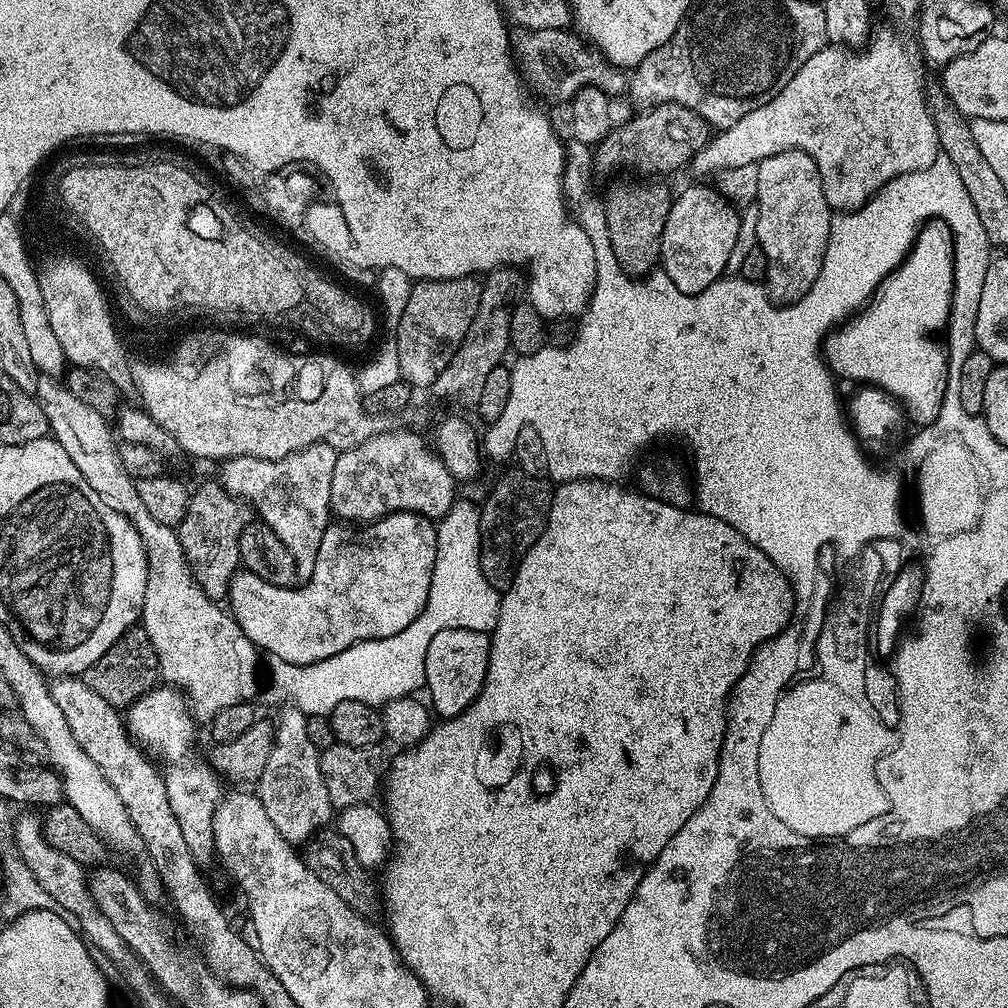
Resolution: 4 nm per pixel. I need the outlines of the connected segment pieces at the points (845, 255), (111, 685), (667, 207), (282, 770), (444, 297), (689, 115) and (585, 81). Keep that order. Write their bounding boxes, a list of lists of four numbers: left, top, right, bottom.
[[804,154,994,325],[82,626,161,710],[603,178,673,278],[254,706,334,846],[396,276,481,390],[594,104,710,176],[510,27,630,105]]

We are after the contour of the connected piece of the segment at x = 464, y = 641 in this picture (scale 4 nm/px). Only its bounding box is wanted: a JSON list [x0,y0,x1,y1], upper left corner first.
[424,627,491,717]

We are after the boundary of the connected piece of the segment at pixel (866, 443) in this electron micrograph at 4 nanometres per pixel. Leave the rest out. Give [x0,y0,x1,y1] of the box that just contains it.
[846,374,912,470]

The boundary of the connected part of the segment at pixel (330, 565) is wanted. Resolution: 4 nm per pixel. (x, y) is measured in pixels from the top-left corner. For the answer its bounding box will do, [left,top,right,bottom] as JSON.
[226,512,436,664]

